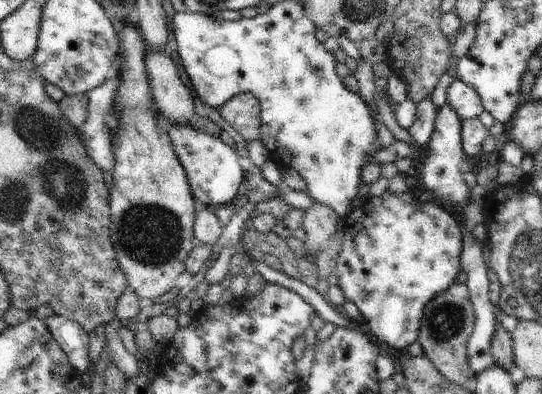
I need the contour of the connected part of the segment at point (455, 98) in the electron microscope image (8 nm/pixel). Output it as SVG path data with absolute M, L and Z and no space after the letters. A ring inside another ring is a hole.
M456 79L447 89L447 101L458 114L461 121L478 118L484 111L480 95L474 87Z

